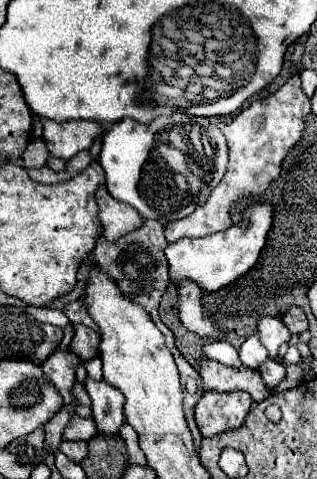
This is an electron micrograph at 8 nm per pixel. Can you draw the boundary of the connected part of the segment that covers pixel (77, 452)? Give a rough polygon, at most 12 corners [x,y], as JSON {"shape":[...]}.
{"shape":[[63,441],[59,451],[75,463],[87,455],[85,441]]}

